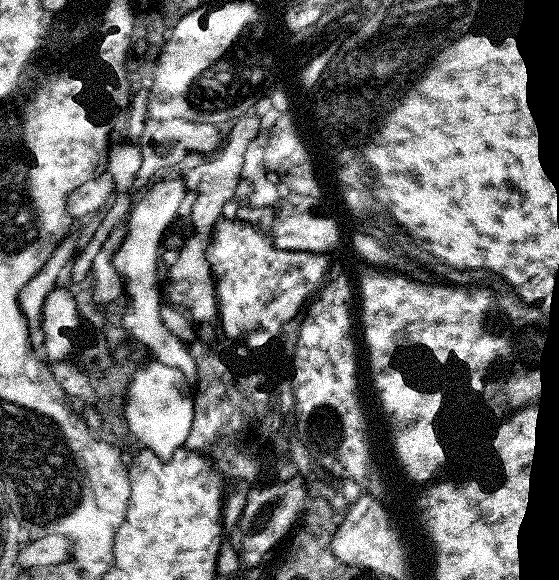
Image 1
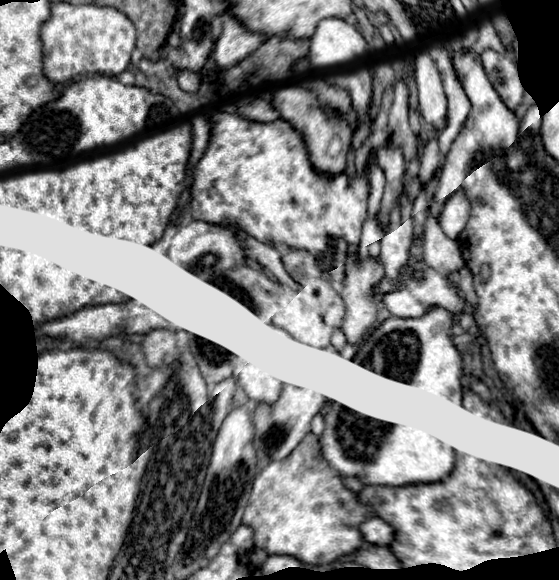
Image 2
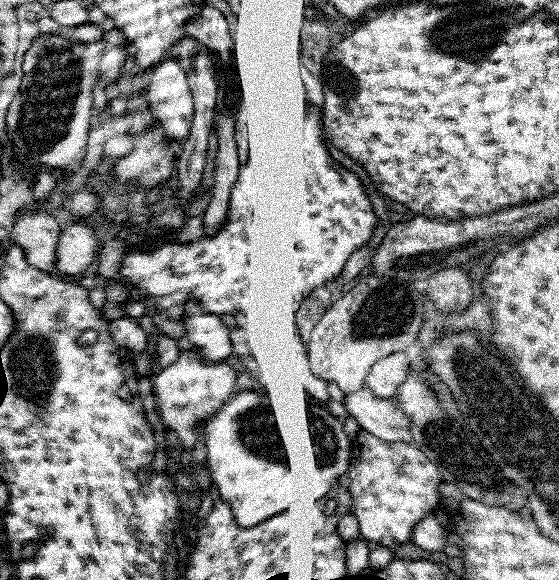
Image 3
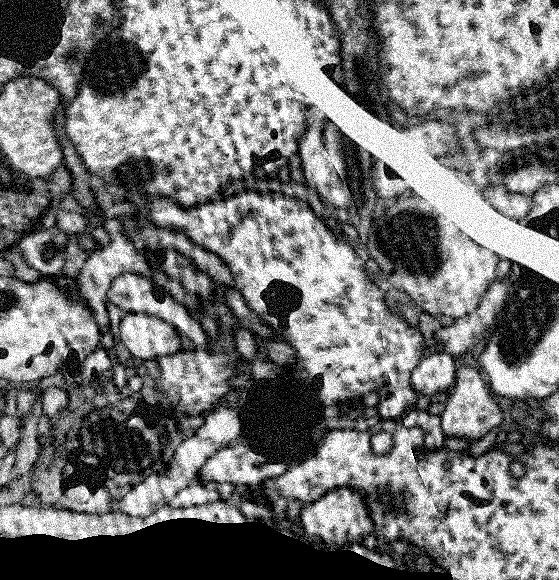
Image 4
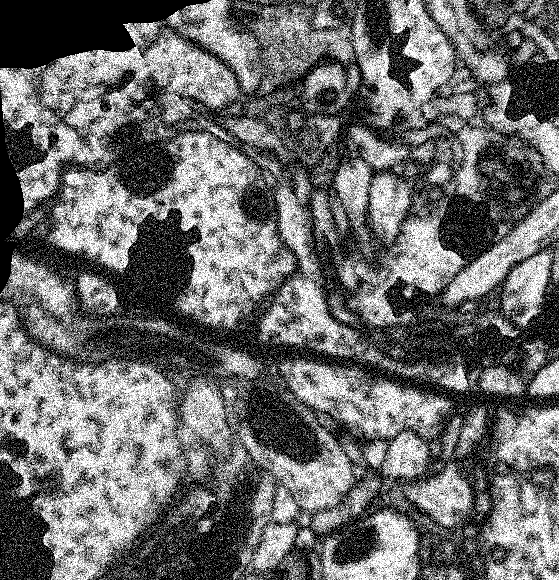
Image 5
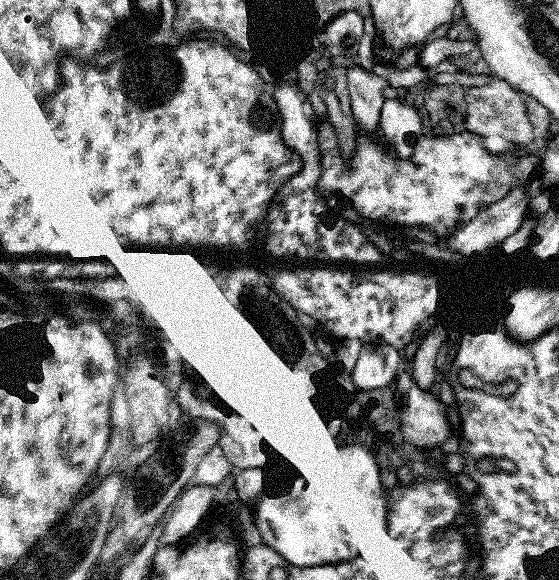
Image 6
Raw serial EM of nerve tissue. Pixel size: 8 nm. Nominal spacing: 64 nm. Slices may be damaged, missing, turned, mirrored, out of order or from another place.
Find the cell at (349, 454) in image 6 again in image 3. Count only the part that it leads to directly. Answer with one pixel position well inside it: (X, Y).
(274, 459)

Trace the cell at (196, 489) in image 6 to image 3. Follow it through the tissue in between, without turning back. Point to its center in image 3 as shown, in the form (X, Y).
(382, 419)

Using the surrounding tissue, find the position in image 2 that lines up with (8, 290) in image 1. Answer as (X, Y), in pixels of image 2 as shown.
(475, 112)

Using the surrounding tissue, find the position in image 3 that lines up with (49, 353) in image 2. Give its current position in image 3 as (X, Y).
(552, 225)

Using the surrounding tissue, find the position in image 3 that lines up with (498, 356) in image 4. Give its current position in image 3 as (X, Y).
(248, 418)

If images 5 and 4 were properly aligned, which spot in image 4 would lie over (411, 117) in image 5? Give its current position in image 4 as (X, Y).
(69, 340)

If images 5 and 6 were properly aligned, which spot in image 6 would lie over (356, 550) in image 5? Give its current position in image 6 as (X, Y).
(294, 504)

